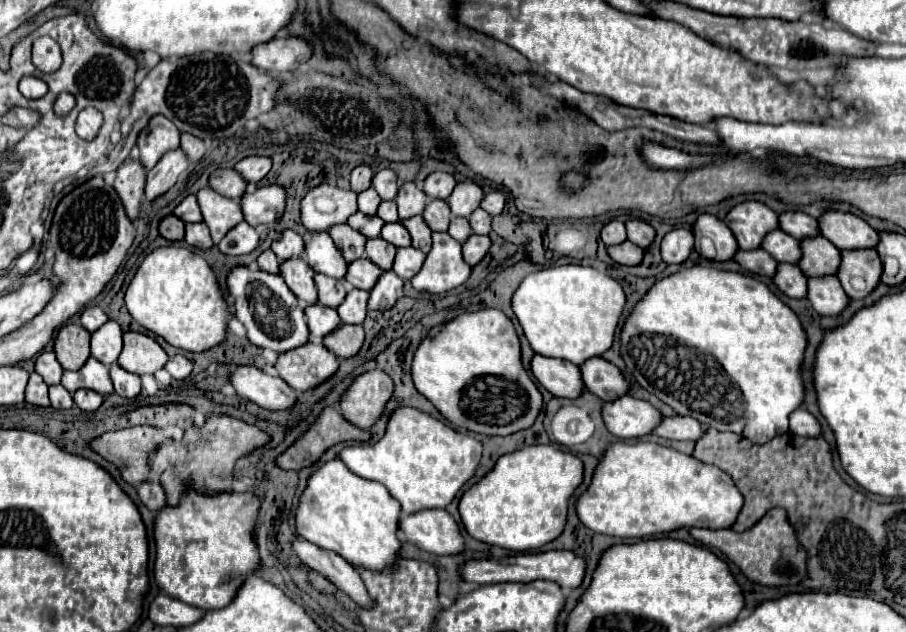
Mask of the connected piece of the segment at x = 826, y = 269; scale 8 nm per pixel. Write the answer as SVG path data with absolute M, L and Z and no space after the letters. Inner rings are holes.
M814 237L802 241L802 261L798 267L806 273L806 277L826 277L838 275L840 269L840 251L830 245L826 237Z

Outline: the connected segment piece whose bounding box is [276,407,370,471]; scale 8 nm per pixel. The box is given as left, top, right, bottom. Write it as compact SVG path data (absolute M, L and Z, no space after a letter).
M326 407L312 429L306 431L286 453L282 453L276 463L282 469L300 471L316 463L330 447L338 443L364 443L370 439L368 431L358 429L346 421L334 407Z

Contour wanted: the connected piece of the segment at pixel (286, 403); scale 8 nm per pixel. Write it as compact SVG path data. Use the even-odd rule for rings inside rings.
M238 367L230 375L230 383L240 397L270 411L292 409L298 401L296 391L284 379L272 377L256 367Z

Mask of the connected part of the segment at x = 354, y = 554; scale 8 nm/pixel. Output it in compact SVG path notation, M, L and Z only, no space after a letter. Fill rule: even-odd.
M334 459L334 461L324 463L308 479L308 487L302 493L300 507L296 513L296 531L306 541L310 541L322 549L338 553L352 567L380 573L382 569L394 567L396 561L400 559L400 549L402 549L402 541L398 539L400 513L402 513L400 503L388 493L388 489L382 483L374 483L374 481L358 477L358 475L350 473L350 469L340 459Z

